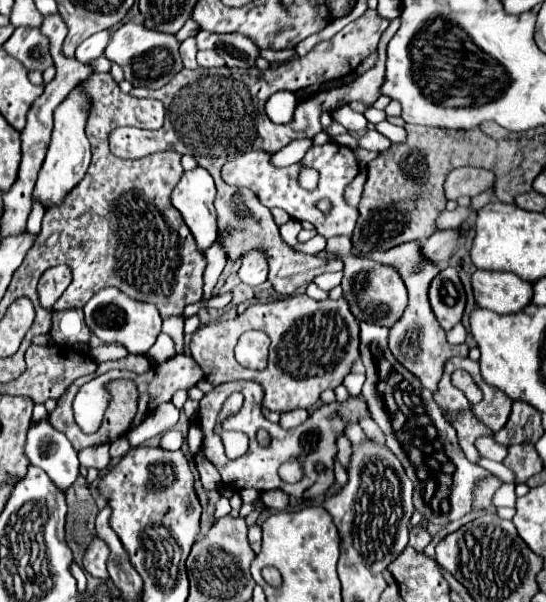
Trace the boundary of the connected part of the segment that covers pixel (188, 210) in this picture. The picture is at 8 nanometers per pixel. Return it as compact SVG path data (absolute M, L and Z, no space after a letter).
M202 167L186 171L170 195L172 205L182 213L200 251L206 251L216 239L214 197L214 179Z

